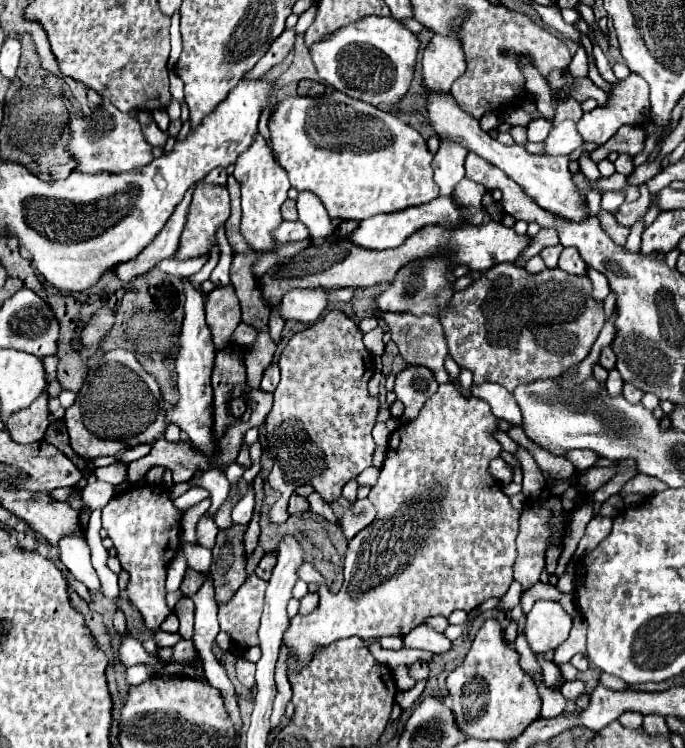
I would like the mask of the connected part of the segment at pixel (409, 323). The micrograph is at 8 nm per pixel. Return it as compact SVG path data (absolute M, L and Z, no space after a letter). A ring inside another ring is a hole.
M376 308L372 310L376 318L382 318L386 322L386 328L392 334L392 340L396 342L400 356L404 358L406 364L412 366L426 366L432 370L434 378L438 384L448 382L448 372L444 368L444 358L448 354L446 348L446 340L444 340L444 332L442 332L442 324L438 318L434 316L412 316L412 314L394 314L394 312L378 312Z

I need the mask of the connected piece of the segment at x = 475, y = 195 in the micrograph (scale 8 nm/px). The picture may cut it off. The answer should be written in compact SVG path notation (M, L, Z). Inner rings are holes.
M468 178L456 184L452 196L454 200L458 200L458 204L462 204L462 208L466 208L466 212L470 212L470 220L466 220L466 224L478 226L484 224L484 220L488 220L488 212L482 206L482 196L486 192L488 188L482 188L482 184L476 184Z

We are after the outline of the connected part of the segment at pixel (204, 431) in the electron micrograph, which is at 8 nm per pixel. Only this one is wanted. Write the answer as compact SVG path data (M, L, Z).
M186 282L186 316L182 324L180 334L180 350L176 356L176 372L178 372L178 394L180 400L174 410L168 410L168 422L178 424L190 438L192 444L196 444L206 456L212 456L216 450L216 440L212 434L212 386L210 386L210 374L214 368L216 348L212 344L210 328L204 320L204 300L196 292L196 288Z

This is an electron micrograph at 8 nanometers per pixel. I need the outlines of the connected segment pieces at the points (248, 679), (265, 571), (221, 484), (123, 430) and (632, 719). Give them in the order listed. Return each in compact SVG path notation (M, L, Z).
M238 658L236 662L236 674L238 674L238 680L246 686L246 688L252 688L254 686L254 664Z
M276 552L266 553L255 569L256 575L265 581L268 581L271 577L273 568L276 565L276 557Z
M212 468L212 470L204 472L202 478L188 480L188 484L190 486L202 486L202 488L206 488L210 492L212 503L208 510L208 515L210 518L214 518L216 516L214 512L218 512L218 508L220 508L226 499L230 488L230 483L226 478L225 472L220 468Z
M110 350L88 362L88 374L76 402L66 410L64 424L72 450L82 458L116 456L124 448L154 444L166 432L166 408L160 386L128 350Z
M624 712L620 718L618 718L618 722L622 724L622 726L626 726L626 728L630 728L630 730L636 730L636 728L640 728L642 726L642 714L638 714L638 712Z

